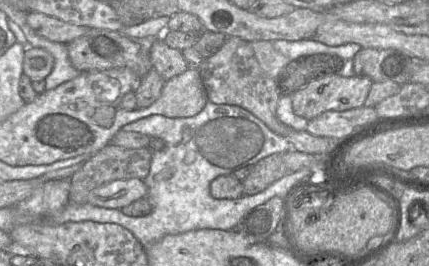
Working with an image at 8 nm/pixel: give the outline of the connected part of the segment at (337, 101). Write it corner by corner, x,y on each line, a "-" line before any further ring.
338,73
313,80
290,95
293,112
312,120
327,111
362,107
372,83
366,76
343,77

